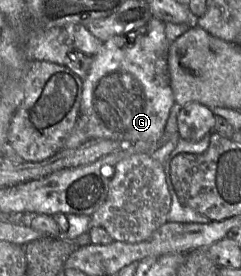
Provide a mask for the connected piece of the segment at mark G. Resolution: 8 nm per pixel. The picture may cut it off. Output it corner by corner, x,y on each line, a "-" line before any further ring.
152,17
147,23
131,27
103,42
101,49
92,56
89,72
83,79
80,107
89,139
117,140
124,144
161,144
165,140
166,122
175,104
168,69
170,42
165,34
165,24
161,19

